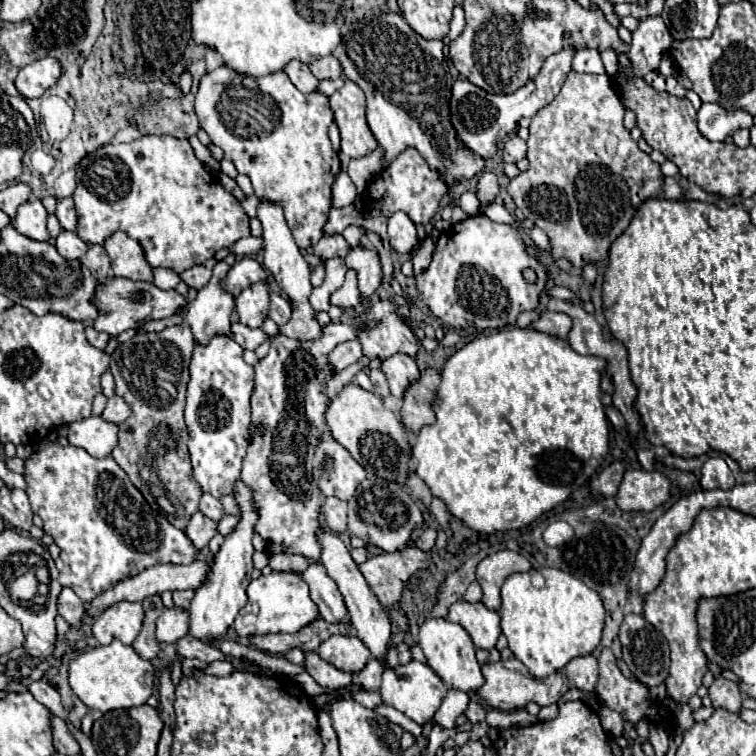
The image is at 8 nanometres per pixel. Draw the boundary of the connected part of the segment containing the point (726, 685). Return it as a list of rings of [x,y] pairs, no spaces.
[[[715,677],[713,685],[709,687],[709,697],[713,701],[713,707],[727,709],[731,713],[739,713],[743,709],[743,697],[735,681],[727,681],[723,677]]]

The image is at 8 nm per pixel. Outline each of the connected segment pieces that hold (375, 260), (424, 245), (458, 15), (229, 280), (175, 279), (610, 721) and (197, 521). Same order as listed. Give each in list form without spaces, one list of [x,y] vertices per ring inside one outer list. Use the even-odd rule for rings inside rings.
[[[355,247],[345,257],[347,267],[357,271],[359,277],[359,291],[363,299],[371,299],[381,283],[381,263],[377,251],[369,251],[365,247]]]
[[[427,235],[427,237],[415,247],[415,251],[413,251],[413,259],[411,259],[411,261],[413,261],[413,267],[415,267],[415,275],[423,273],[423,271],[429,267],[433,251],[435,251],[435,241]]]
[[[455,7],[455,9],[453,9],[453,19],[451,19],[449,39],[455,39],[463,29],[465,29],[465,13],[463,13],[463,9],[461,9],[461,7]]]
[[[243,257],[231,267],[229,275],[225,277],[225,289],[237,297],[245,287],[253,283],[267,285],[267,281],[269,281],[269,273],[265,271],[265,267],[251,257]]]
[[[155,269],[155,281],[153,281],[157,287],[161,289],[169,289],[169,287],[177,287],[181,283],[181,277],[173,271],[173,269]]]
[[[601,707],[599,719],[601,719],[603,729],[605,729],[613,739],[619,739],[619,737],[623,735],[623,731],[625,731],[625,721],[623,721],[623,717],[621,717],[617,711],[613,711],[613,709],[609,709],[609,707]]]
[[[197,511],[191,517],[185,533],[187,533],[187,537],[193,541],[193,545],[197,549],[203,549],[211,541],[211,537],[217,533],[217,523],[213,519],[209,519],[207,515],[203,515],[201,511]]]

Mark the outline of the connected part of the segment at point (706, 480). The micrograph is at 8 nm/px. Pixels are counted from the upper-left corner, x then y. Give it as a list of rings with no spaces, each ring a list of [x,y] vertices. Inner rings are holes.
[[[713,457],[703,465],[701,469],[703,489],[731,489],[733,485],[735,485],[735,477],[721,457]]]

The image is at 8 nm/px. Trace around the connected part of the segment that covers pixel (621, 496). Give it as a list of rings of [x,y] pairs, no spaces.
[[[627,469],[615,501],[621,511],[653,511],[669,501],[671,481],[659,471]]]

